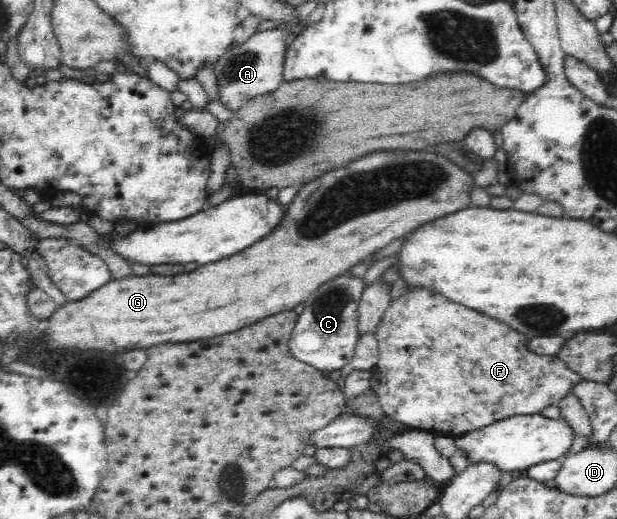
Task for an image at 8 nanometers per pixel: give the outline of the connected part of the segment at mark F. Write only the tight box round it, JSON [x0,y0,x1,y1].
[374,286,582,438]

